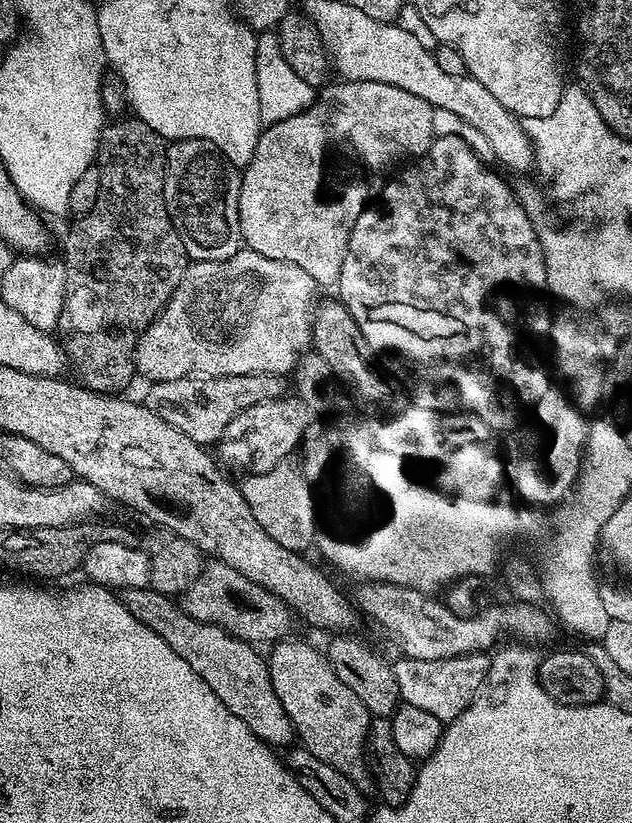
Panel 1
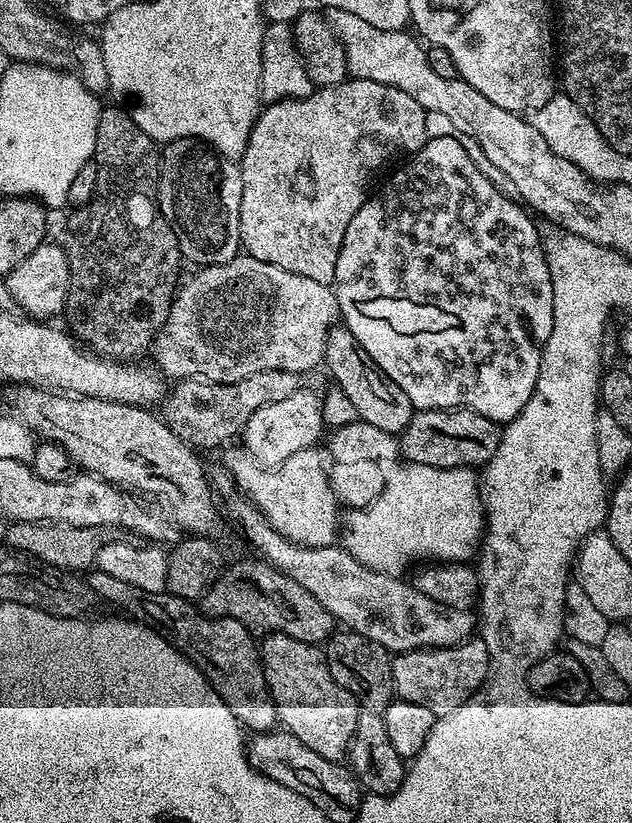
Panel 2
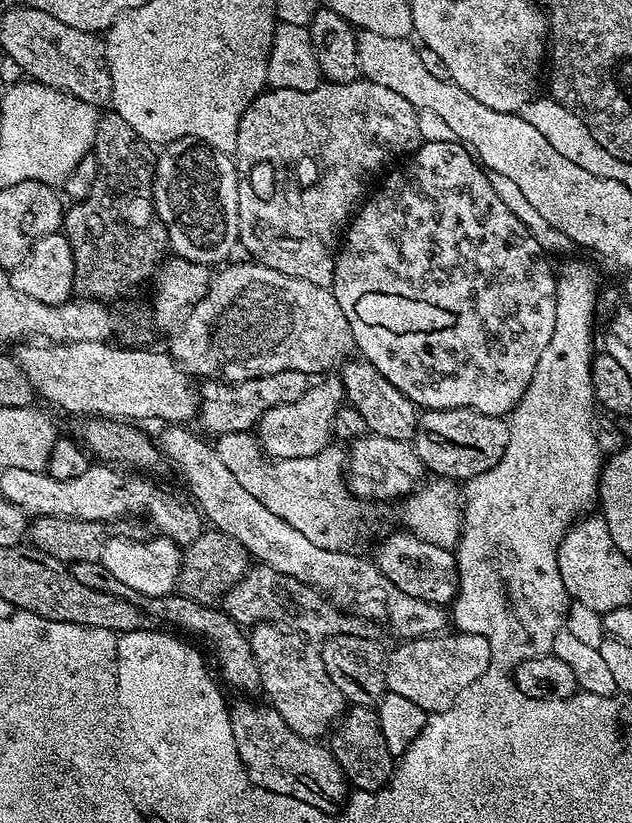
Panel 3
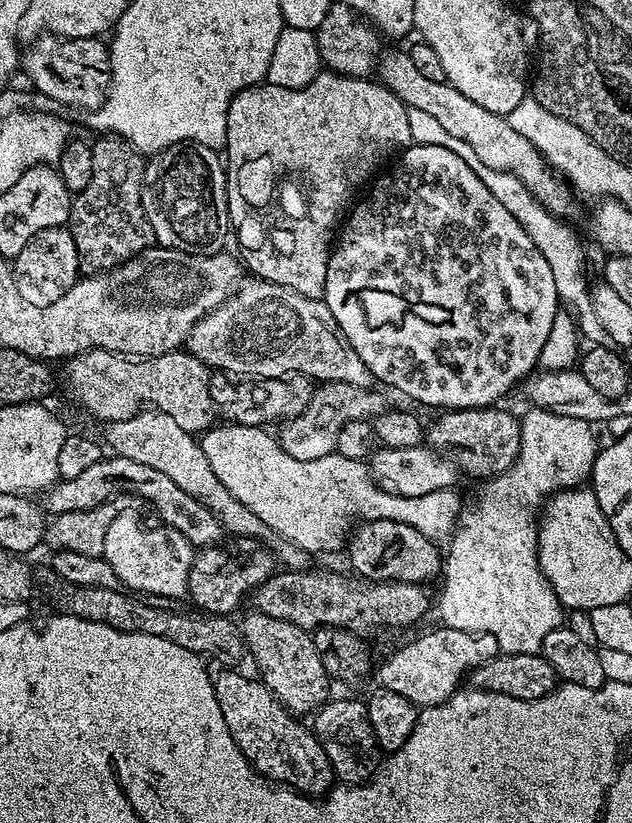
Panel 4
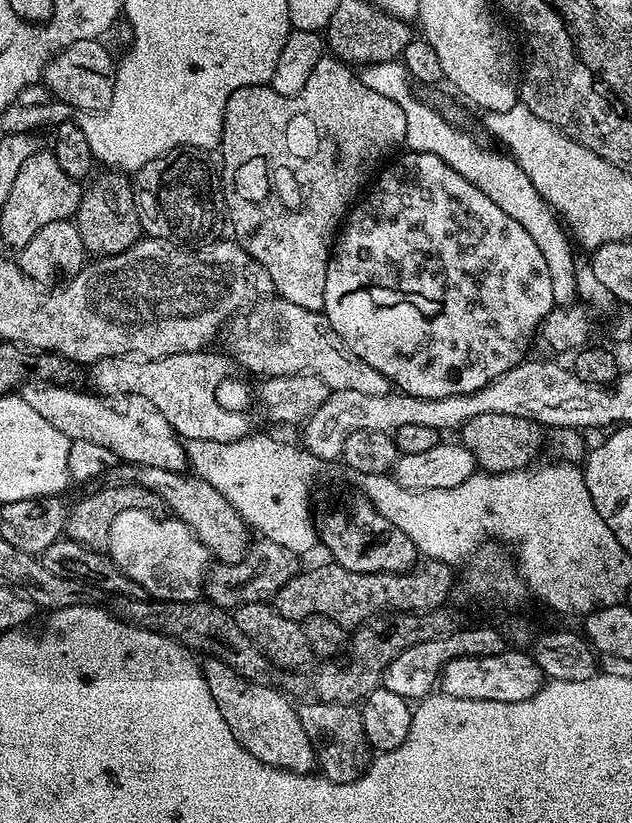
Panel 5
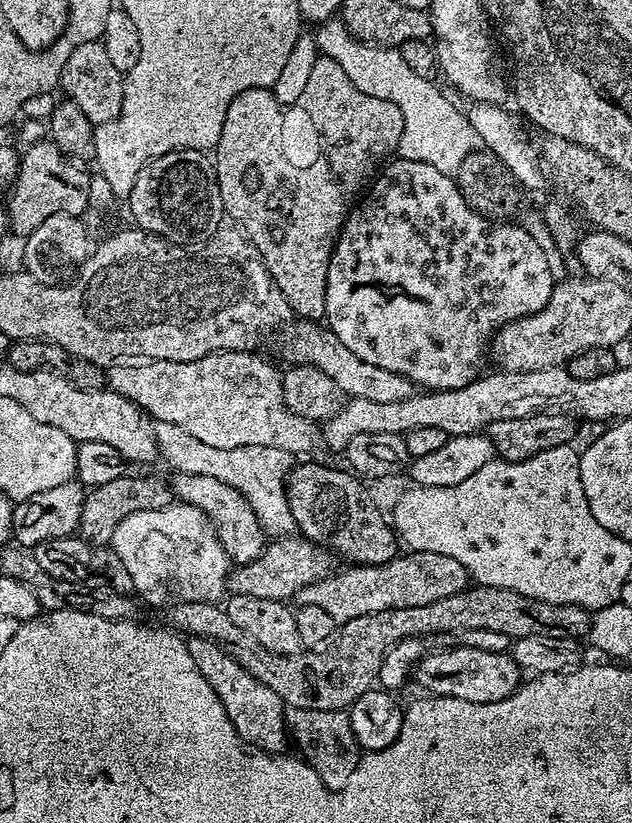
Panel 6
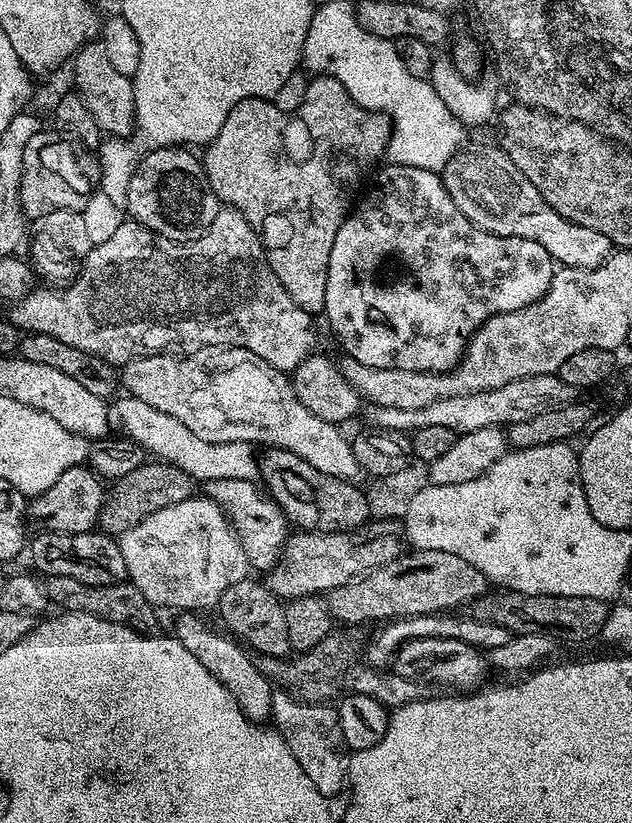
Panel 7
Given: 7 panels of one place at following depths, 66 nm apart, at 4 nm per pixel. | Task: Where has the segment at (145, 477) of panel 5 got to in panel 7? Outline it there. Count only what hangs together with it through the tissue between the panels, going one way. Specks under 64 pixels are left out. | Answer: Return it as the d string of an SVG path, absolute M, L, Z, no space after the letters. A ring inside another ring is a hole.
M226 478L225 480L206 481L202 484L203 495L213 500L219 508L224 509L229 524L236 532L236 537L246 558L249 569L267 573L273 568L284 553L284 544L290 535L290 521L283 510L276 505L276 501L263 491L255 488L251 480L242 478Z

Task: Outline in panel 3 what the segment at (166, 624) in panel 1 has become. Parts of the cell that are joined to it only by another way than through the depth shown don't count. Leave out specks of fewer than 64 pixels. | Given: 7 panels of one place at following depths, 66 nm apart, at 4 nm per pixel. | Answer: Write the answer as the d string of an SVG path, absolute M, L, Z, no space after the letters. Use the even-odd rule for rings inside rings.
M99 560L78 562L71 565L71 569L74 579L84 583L85 586L91 586L94 590L106 590L106 594L114 594L118 598L126 598L126 602L134 602L134 606L138 606L138 610L145 612L153 621L161 620L162 623L169 624L169 626L164 625L169 629L177 628L177 630L172 629L177 633L189 632L190 635L197 636L212 651L212 656L220 667L219 679L221 681L224 679L234 691L240 692L236 694L252 698L256 696L255 692L261 691L258 666L254 662L254 654L245 629L233 622L224 613L223 607L199 604L194 602L194 598L186 598L179 594L170 596L138 594L138 590L130 590L130 586L118 582L118 578L114 578L114 574L110 574L110 570L106 570L106 566L102 566Z

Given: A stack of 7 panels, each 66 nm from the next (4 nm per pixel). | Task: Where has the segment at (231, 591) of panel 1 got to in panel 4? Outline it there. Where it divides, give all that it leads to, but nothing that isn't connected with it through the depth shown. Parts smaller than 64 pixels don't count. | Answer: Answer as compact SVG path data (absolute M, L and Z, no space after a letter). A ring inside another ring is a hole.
M280 570L262 582L254 593L255 611L294 622L294 626L315 630L317 628L345 628L348 632L368 634L372 624L385 624L400 628L412 624L430 612L428 588L422 584L406 582L356 582L347 584L332 572L313 570Z

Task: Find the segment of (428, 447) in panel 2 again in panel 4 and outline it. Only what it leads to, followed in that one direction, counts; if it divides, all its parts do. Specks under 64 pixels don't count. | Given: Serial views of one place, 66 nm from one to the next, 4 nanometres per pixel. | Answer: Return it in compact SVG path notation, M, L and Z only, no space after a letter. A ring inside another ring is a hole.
M504 406L490 408L457 408L443 411L426 428L426 440L435 451L445 455L461 473L477 476L483 482L501 476L518 458L520 449L520 416L507 412Z

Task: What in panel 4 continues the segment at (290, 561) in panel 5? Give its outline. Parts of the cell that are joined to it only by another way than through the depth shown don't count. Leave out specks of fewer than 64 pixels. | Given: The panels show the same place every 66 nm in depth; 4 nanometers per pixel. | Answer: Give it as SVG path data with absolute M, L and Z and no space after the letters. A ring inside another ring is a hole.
M209 546L197 551L190 566L188 579L188 596L199 611L209 614L232 614L243 602L244 596L251 597L262 582L277 571L278 561L271 551L256 552L252 560L240 561L231 556L224 546Z

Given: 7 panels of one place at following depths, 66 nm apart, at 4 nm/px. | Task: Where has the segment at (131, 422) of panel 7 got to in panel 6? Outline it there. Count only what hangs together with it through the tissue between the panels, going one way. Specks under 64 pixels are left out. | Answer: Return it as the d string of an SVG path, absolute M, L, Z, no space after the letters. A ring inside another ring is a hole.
M157 420L153 423L157 451L175 472L209 475L238 489L250 502L254 514L269 537L279 538L297 531L294 514L288 505L287 479L294 467L294 456L286 450L270 446L240 446L220 450L201 442L176 423Z

